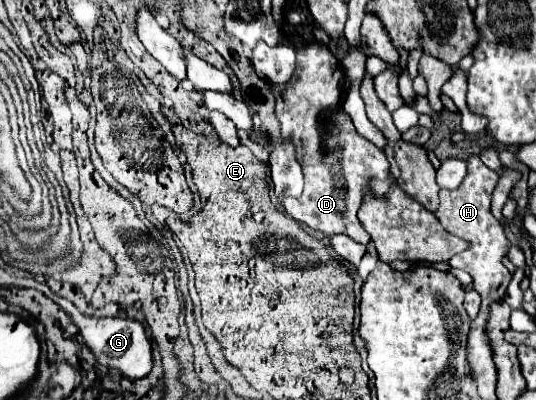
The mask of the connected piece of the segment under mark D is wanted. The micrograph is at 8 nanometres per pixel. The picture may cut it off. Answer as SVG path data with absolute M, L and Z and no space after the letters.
M312 40L298 48L296 54L298 62L294 76L284 84L284 90L276 92L276 116L280 120L282 134L292 136L296 142L296 156L304 174L304 190L296 200L280 200L280 204L288 216L322 232L324 236L344 232L356 242L368 244L370 238L360 226L358 208L362 206L364 190L374 192L376 198L384 196L392 184L388 158L384 150L356 134L352 120L344 114L344 96L340 92L344 68L338 58L332 58L328 46Z

